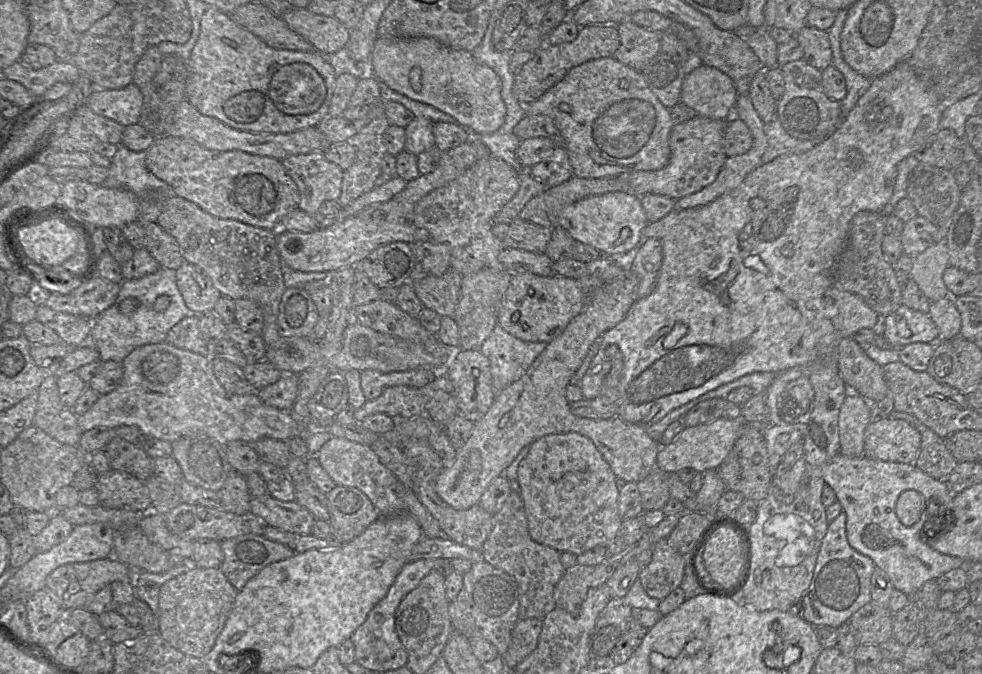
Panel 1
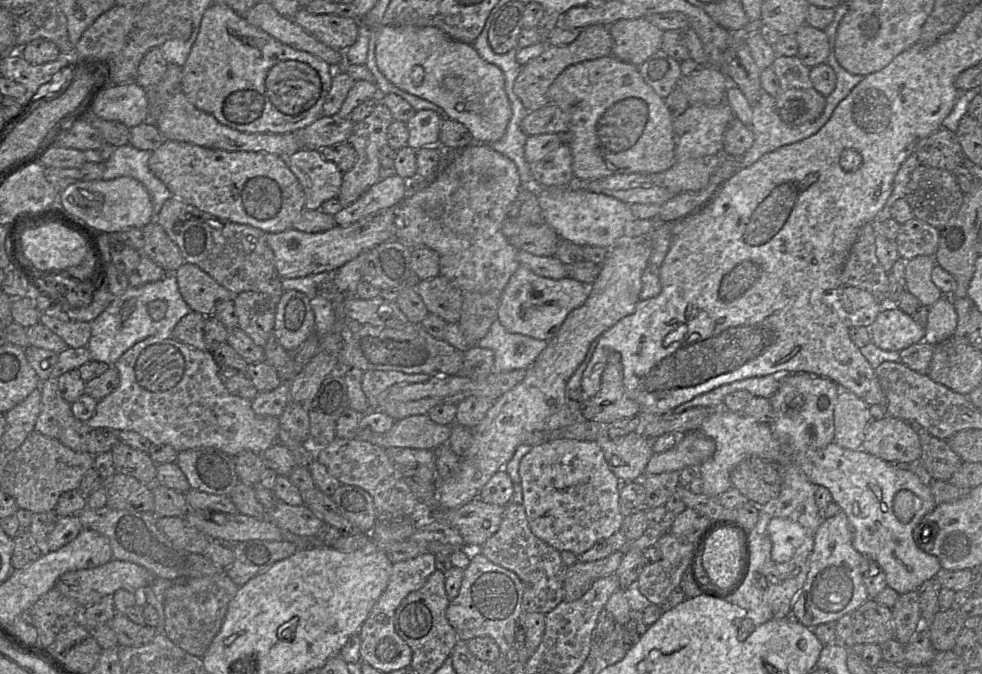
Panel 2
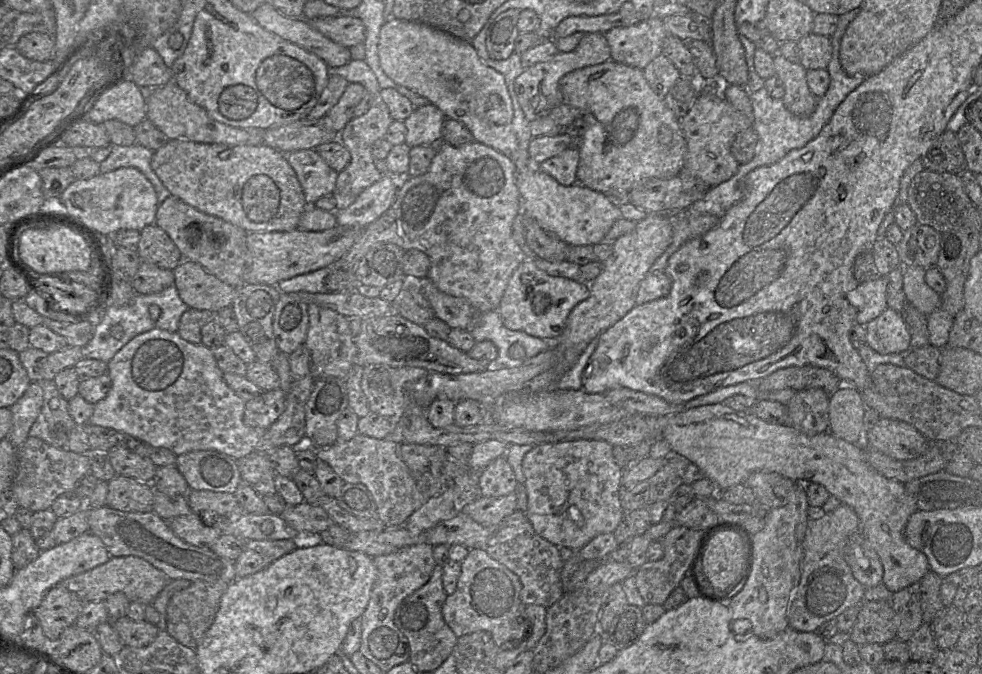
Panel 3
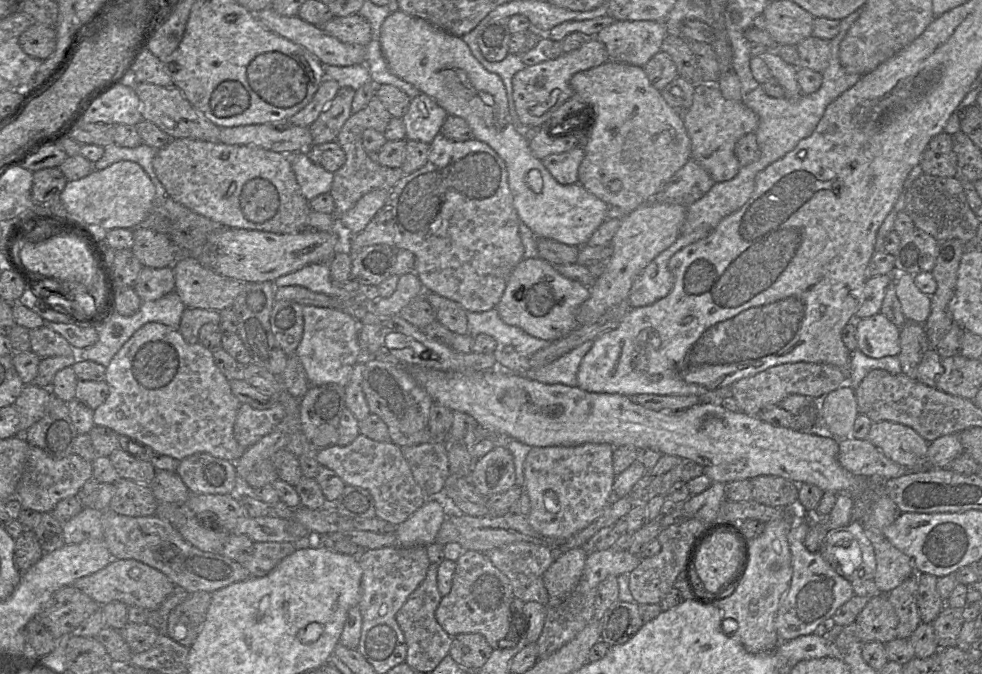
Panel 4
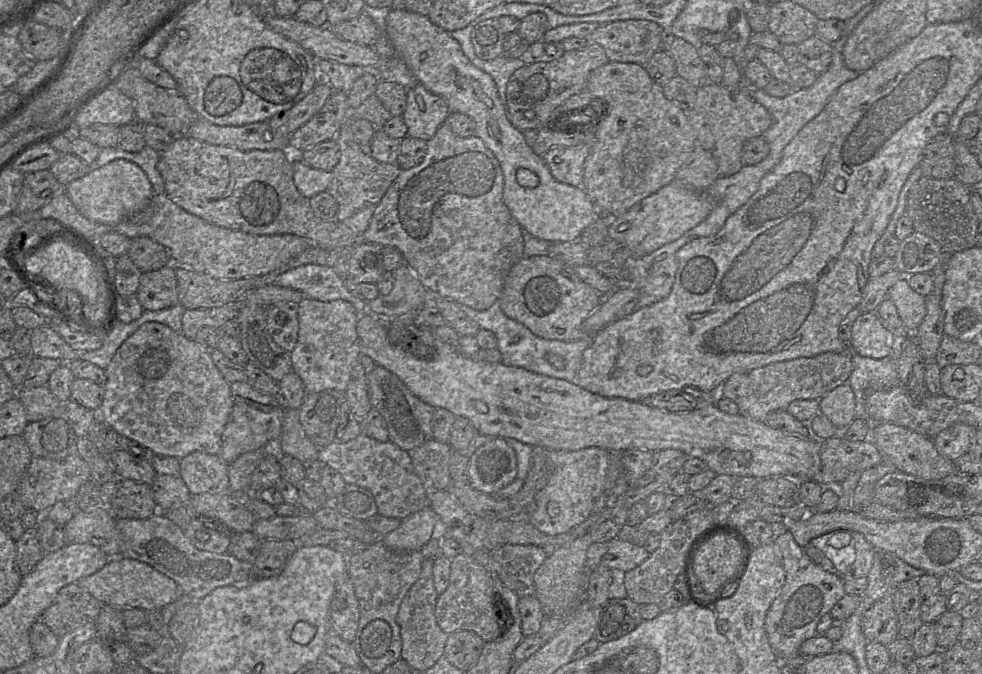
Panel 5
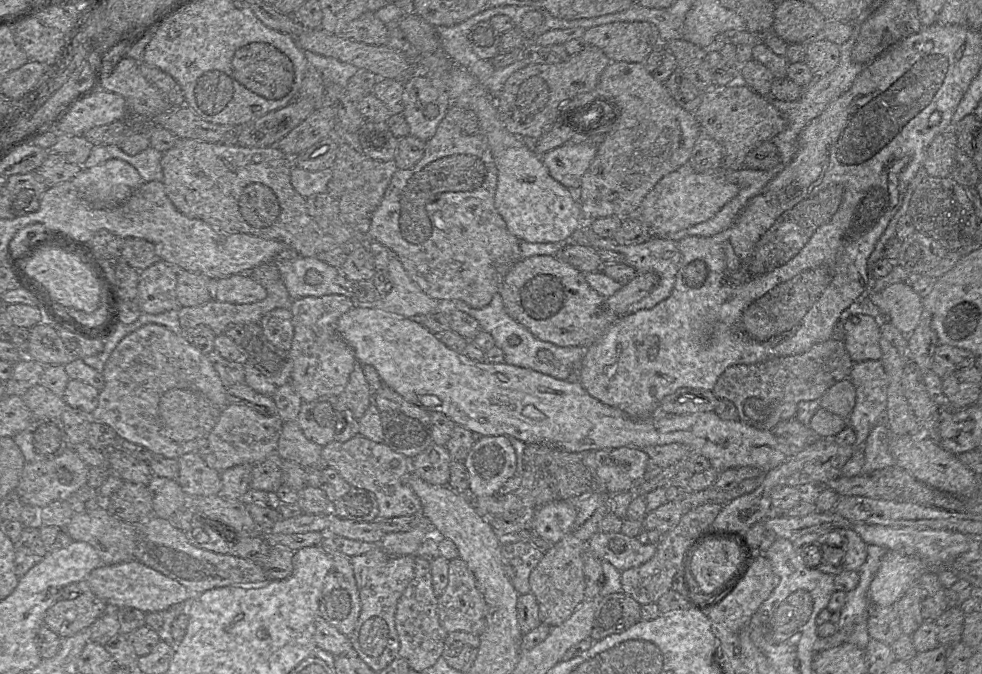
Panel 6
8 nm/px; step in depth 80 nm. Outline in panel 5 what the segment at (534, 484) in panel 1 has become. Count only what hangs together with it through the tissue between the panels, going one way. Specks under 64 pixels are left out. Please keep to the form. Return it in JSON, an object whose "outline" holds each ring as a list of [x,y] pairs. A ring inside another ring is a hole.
{"outline":[[[599,447],[577,451],[547,450],[547,456],[554,464],[554,472],[546,486],[535,496],[536,511],[530,515],[530,523],[547,535],[556,536],[567,533],[588,519],[595,501],[604,492],[610,453]]]}

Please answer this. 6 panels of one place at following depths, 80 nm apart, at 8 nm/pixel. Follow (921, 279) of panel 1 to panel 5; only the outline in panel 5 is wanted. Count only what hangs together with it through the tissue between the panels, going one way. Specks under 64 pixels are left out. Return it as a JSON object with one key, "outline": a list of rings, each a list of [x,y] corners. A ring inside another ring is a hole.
{"outline":[[[908,277],[898,280],[888,290],[887,298],[895,304],[906,329],[914,332],[927,313],[926,298],[910,287]]]}

